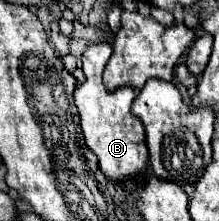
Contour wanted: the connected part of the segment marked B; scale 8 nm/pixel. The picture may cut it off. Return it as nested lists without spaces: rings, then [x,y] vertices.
[[[97,43],[89,45],[81,57],[83,61],[83,73],[87,81],[83,85],[77,85],[73,93],[73,101],[79,111],[79,125],[85,137],[85,145],[89,151],[97,155],[97,165],[105,173],[107,181],[121,183],[125,179],[135,179],[139,185],[145,183],[147,177],[147,165],[149,165],[149,151],[145,143],[145,129],[143,123],[131,115],[131,103],[135,99],[133,89],[117,89],[113,93],[107,93],[107,87],[103,85],[103,69],[111,57],[111,45],[109,43]]]

